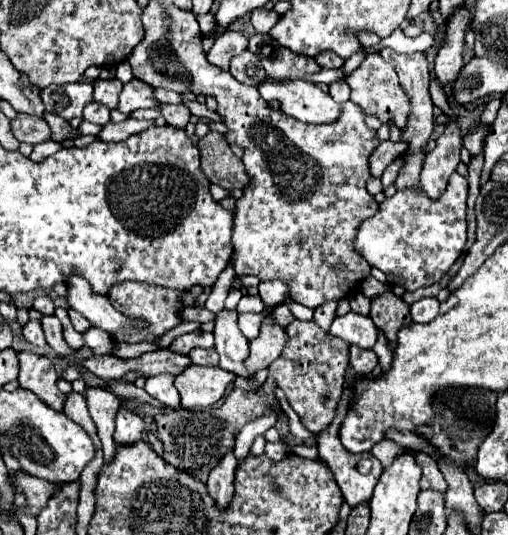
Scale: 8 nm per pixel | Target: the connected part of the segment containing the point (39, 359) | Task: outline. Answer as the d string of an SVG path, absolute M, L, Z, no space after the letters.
M19 352L19 386L37 394L49 408L63 412L67 394L57 388L57 372L49 358L33 352Z

